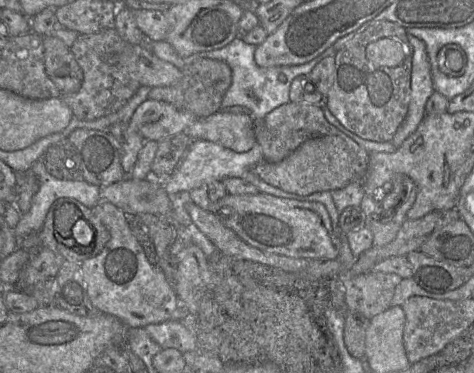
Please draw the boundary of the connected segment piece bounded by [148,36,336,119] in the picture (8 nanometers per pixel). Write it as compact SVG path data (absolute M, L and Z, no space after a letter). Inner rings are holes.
M237 36L233 41L220 49L198 52L186 57L180 56L166 41L149 41L148 47L159 59L175 65L178 69L183 69L194 61L203 58L220 60L227 63L232 71L232 82L222 99L220 110L232 106L244 106L251 111L250 116L253 119L262 118L275 108L290 102L289 91L291 82L298 76L309 75L321 60L334 56L336 52L332 45L305 64L260 67L254 60L254 53L257 46L247 44L242 40L241 36Z

